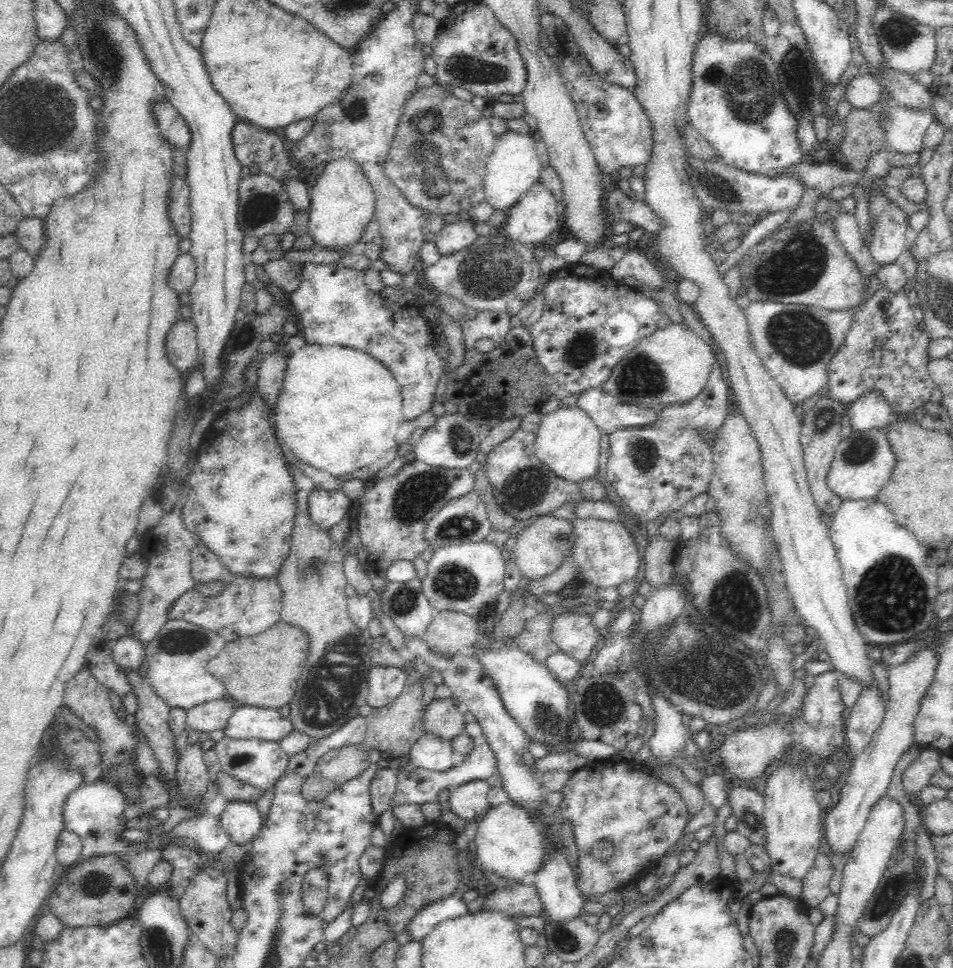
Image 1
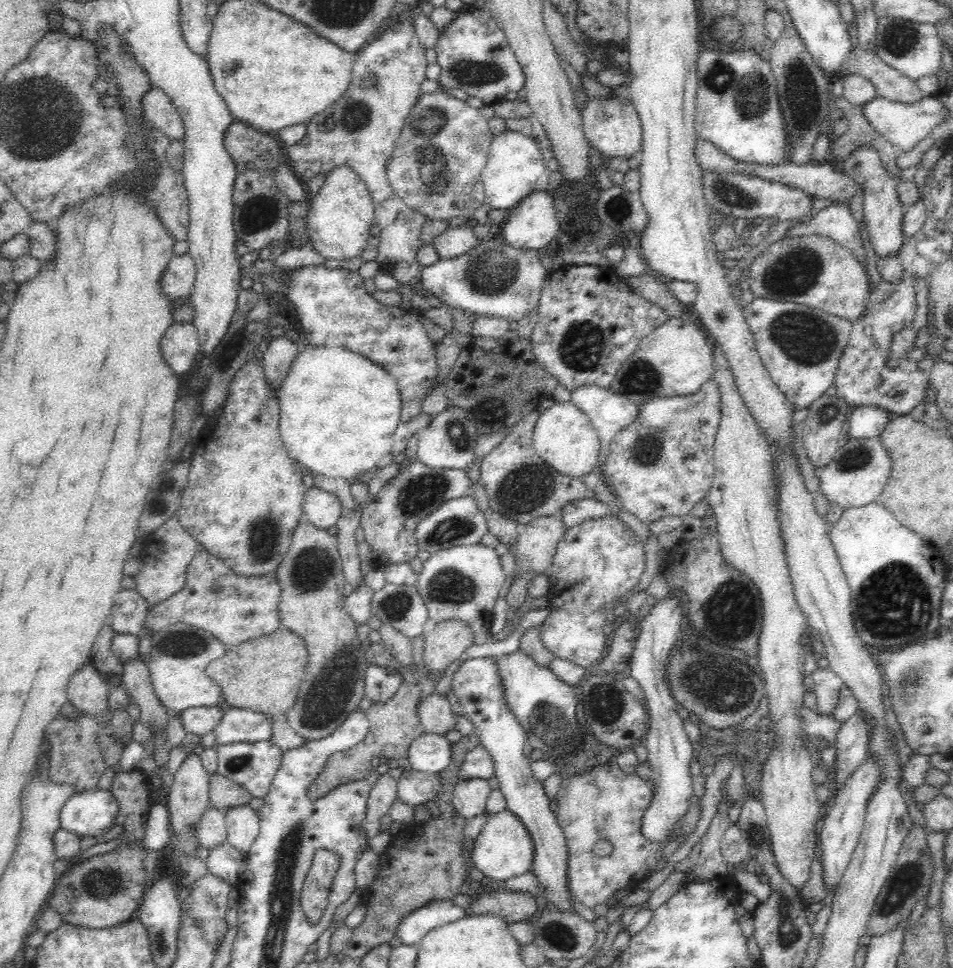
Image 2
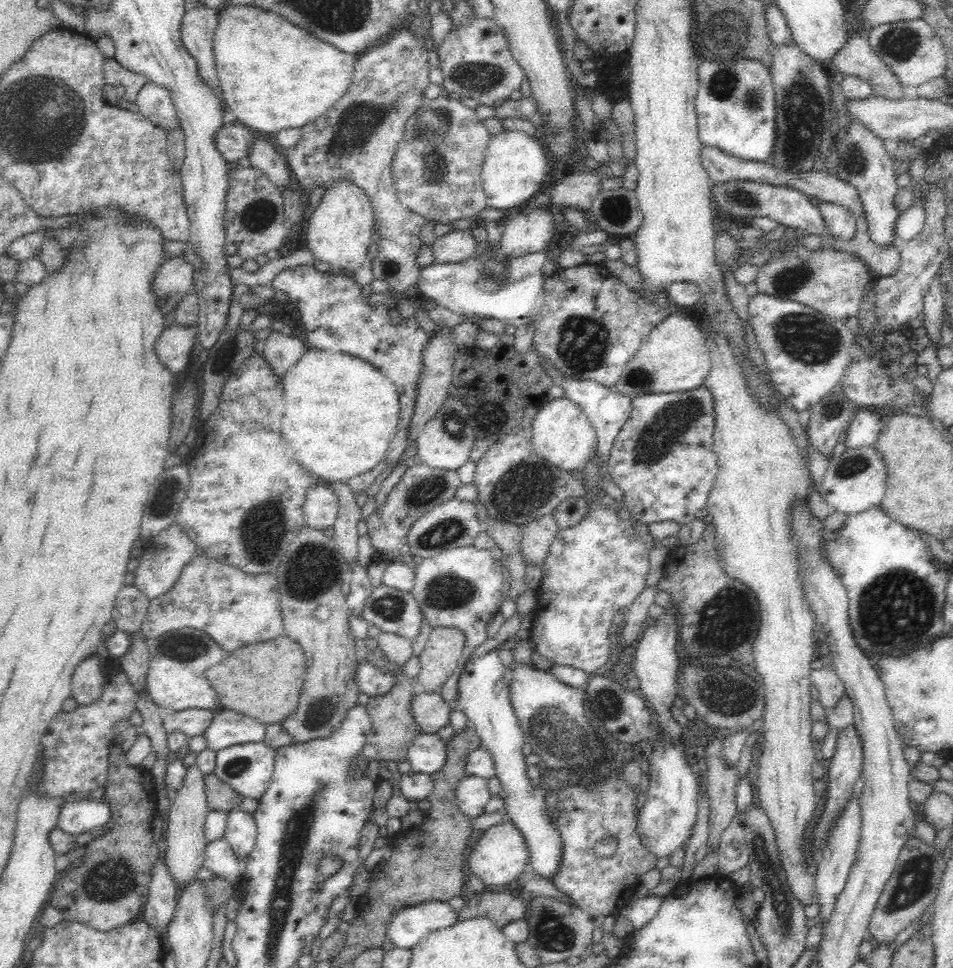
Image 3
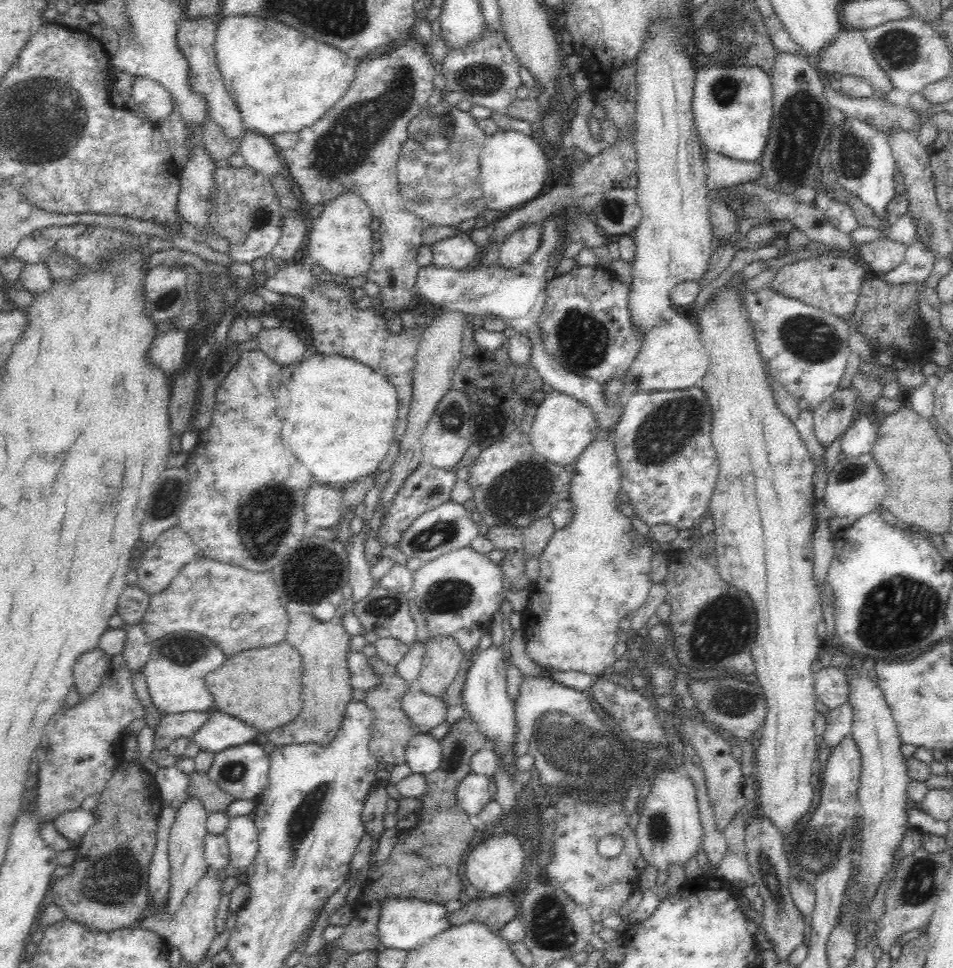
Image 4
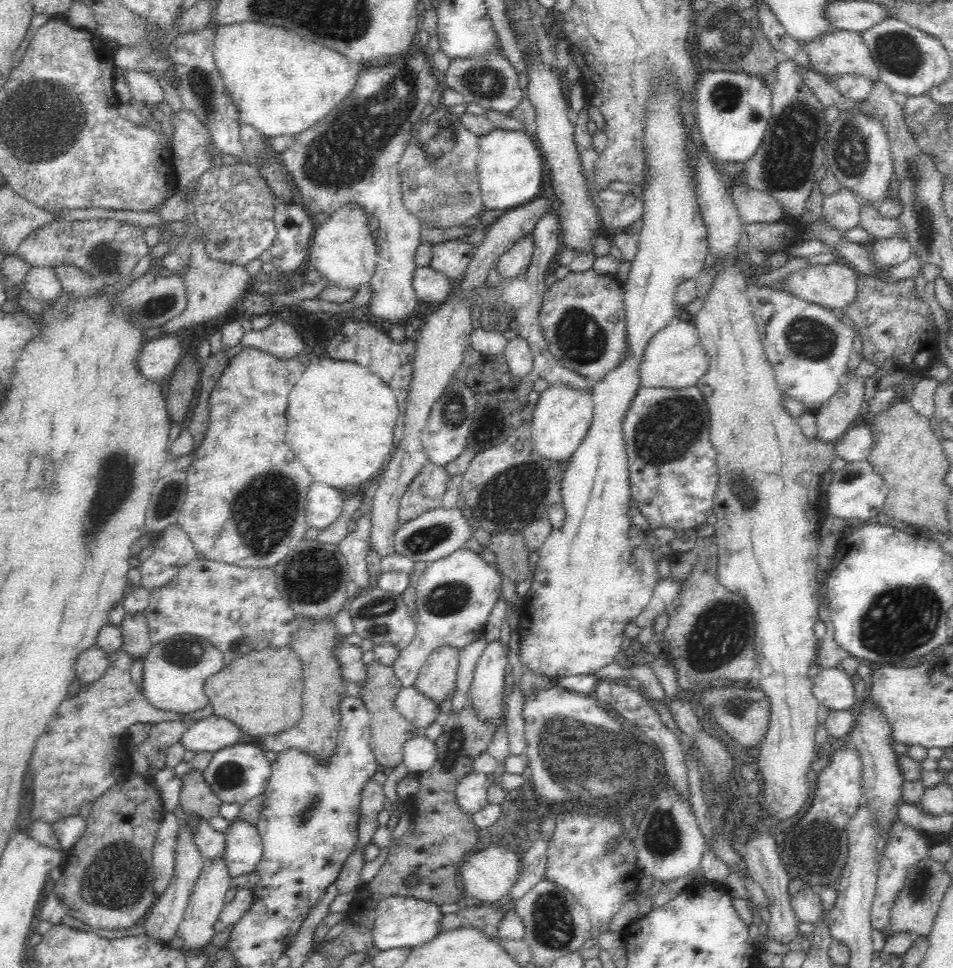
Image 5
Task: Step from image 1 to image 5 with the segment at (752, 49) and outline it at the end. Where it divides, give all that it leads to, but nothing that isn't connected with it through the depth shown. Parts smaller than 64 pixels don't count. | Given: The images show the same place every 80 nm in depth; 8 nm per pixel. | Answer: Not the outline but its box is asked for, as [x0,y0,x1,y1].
[695,72,771,163]

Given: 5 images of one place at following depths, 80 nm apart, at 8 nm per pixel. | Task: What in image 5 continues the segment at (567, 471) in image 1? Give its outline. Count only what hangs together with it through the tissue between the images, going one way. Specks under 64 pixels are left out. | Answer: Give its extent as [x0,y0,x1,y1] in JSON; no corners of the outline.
[531,385,593,461]

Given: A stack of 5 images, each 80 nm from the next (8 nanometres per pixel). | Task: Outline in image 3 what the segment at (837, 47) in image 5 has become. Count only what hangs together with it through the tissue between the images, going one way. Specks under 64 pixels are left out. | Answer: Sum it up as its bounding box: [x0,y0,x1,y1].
[828,30,904,99]

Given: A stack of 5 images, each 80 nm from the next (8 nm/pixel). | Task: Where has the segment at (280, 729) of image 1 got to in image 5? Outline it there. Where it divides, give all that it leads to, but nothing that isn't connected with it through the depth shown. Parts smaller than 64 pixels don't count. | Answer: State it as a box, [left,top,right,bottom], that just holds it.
[179,714,240,753]

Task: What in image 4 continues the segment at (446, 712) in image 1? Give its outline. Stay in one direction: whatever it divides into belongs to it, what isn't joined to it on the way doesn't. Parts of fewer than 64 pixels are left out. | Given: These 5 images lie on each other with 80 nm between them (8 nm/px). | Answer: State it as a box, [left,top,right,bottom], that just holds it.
[400,689,447,733]

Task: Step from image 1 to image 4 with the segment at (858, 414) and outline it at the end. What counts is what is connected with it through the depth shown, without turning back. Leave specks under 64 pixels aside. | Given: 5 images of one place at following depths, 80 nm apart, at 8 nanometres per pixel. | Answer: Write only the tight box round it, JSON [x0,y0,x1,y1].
[840,415,877,457]

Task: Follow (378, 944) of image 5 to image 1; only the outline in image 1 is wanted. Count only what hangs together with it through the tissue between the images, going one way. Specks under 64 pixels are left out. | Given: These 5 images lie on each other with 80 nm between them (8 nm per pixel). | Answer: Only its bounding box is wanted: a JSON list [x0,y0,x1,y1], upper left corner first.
[404,892,469,941]

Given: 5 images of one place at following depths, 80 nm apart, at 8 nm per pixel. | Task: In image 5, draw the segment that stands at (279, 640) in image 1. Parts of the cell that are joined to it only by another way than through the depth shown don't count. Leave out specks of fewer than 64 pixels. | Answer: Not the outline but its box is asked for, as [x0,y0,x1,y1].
[204,645,303,736]

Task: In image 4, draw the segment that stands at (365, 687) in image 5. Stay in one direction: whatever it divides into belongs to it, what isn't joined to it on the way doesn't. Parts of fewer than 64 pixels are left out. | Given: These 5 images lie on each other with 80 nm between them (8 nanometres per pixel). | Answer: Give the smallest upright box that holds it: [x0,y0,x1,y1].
[364,655,421,765]

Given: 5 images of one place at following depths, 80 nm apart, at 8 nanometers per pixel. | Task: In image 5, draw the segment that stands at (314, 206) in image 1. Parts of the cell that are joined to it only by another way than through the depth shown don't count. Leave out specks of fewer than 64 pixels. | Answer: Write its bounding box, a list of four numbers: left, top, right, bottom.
[307,205,378,290]

